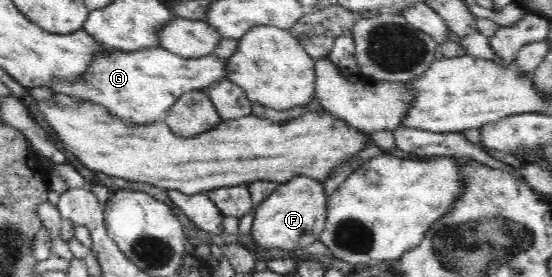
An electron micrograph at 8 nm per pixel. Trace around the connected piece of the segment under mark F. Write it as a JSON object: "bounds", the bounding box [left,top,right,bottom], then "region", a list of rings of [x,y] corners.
{"bounds":[251,177,328,252],"region":[[[293,177],[291,181],[280,184],[259,205],[254,205],[251,240],[265,251],[291,252],[312,247],[324,233],[328,215],[322,182],[308,177]]]}

